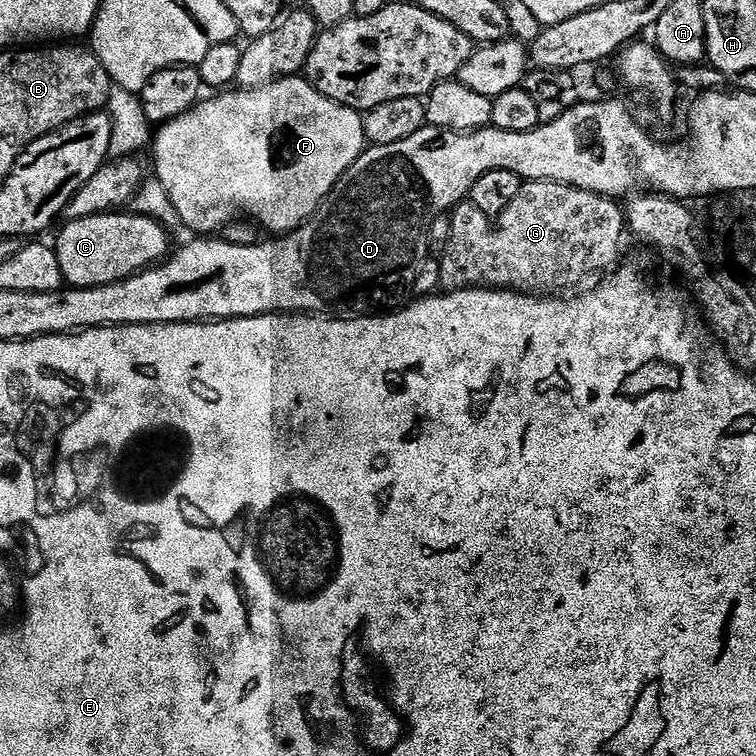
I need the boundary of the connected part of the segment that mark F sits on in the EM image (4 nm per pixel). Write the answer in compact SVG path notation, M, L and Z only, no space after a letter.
M303 75L285 76L284 79L276 80L273 84L267 84L261 88L224 90L213 96L216 96L213 100L205 99L176 120L169 120L168 123L159 125L155 129L154 139L150 144L150 153L152 152L153 158L156 159L155 179L159 180L166 194L170 194L170 202L174 202L174 210L178 210L181 225L185 229L188 227L192 234L219 233L237 218L251 218L261 229L269 228L272 231L269 233L272 234L292 232L319 210L321 202L328 197L330 190L338 182L338 178L342 178L342 174L346 174L348 167L364 153L366 141L363 115L355 108L347 108L345 104L326 98Z

